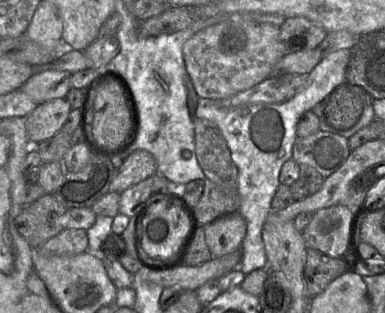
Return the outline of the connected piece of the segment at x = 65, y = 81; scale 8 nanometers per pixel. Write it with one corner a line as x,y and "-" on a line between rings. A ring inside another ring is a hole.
43,70
35,72
20,88
38,104
65,98
71,88
71,73
66,71

